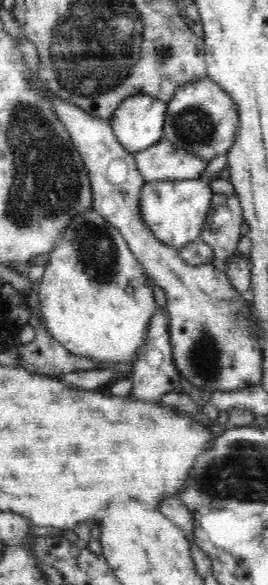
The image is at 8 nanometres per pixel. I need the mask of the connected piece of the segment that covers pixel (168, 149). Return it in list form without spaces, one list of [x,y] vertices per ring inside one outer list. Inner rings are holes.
[[[163,138],[132,155],[145,182],[202,178],[210,161],[185,152]]]

